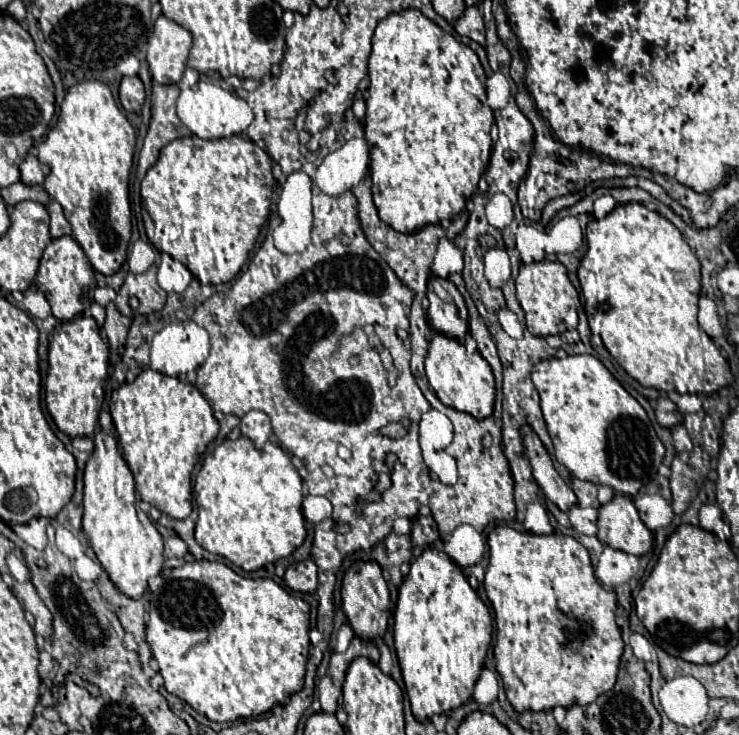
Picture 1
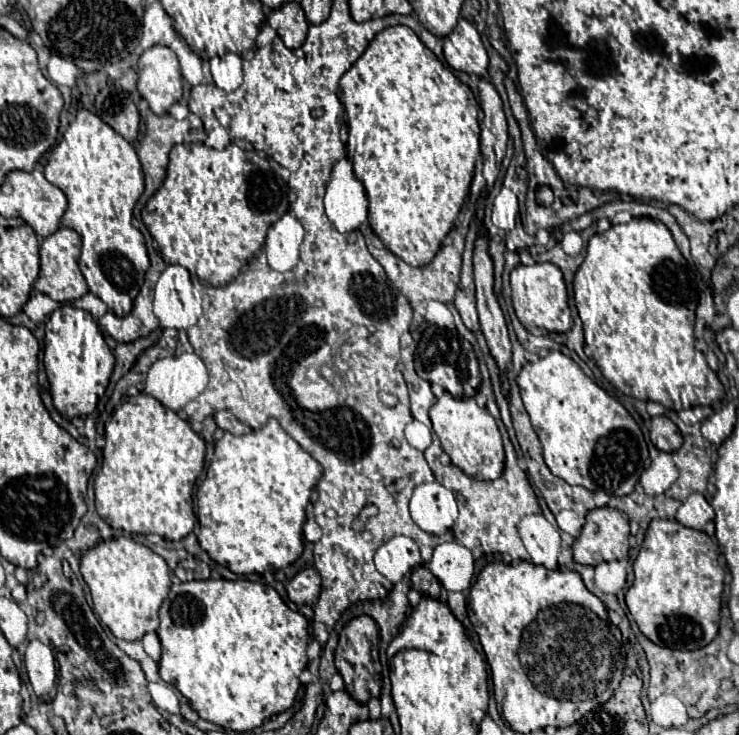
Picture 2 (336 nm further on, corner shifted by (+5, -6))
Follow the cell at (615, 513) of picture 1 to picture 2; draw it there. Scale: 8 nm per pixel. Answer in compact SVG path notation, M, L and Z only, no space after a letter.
M599 507L587 513L585 525L581 529L581 535L573 543L573 559L581 565L597 565L595 555L601 555L603 561L613 561L613 559L625 559L629 553L629 519L611 507Z

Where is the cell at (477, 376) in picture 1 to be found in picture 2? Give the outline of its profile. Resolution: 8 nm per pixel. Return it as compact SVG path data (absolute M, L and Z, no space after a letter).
M443 393L431 407L429 415L441 447L455 467L459 467L467 477L477 481L493 481L501 477L505 467L503 441L497 423L487 409L479 407L473 399L455 399L449 393Z

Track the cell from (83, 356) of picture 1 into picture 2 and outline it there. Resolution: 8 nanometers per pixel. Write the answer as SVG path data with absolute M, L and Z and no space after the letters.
M63 305L51 313L45 325L43 363L51 383L55 409L65 419L73 419L73 417L87 417L95 409L99 401L97 391L107 389L115 357L109 351L99 331L99 325L91 317L91 313L73 305Z

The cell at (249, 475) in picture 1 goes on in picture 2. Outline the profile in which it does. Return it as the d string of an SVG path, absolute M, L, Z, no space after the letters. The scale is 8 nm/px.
M269 419L261 429L245 435L225 433L215 443L215 457L205 473L203 483L197 489L201 523L197 535L199 545L209 553L213 561L229 567L237 575L265 573L291 565L303 553L305 507L321 475L323 467L291 435L281 429L277 419Z

